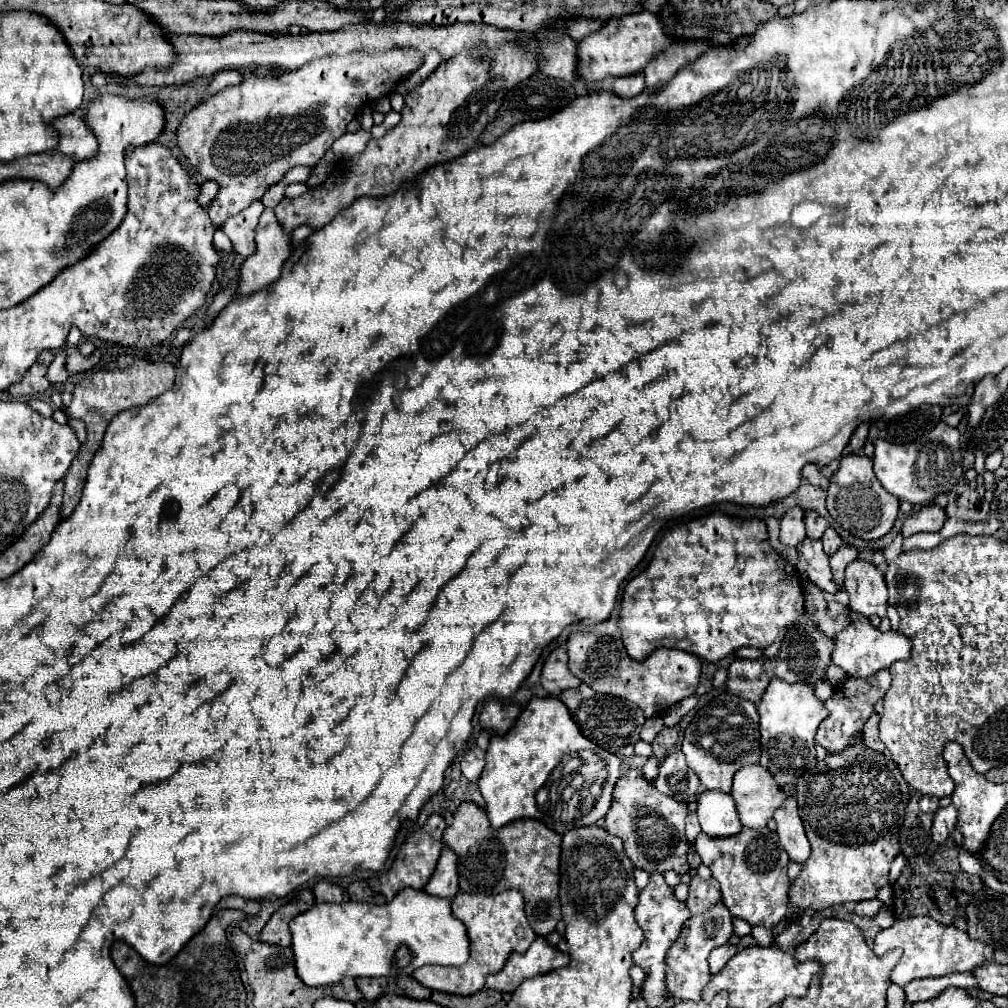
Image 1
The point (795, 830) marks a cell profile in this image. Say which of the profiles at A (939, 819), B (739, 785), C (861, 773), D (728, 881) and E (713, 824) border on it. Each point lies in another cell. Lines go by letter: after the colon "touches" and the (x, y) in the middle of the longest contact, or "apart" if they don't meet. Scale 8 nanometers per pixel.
A: apart
B: touches (779, 806)
C: touches (804, 830)
D: touches (782, 846)
E: apart

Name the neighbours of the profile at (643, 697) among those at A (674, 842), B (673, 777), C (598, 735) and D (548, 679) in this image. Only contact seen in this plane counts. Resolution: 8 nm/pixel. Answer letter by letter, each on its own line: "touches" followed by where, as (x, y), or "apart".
A: apart
B: apart
C: touches (616, 696)
D: touches (568, 666)

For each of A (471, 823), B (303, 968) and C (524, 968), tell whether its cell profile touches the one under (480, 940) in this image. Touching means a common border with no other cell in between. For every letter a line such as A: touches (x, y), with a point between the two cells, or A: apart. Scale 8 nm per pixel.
A: touches (524, 905)
B: touches (468, 940)
C: touches (506, 960)

